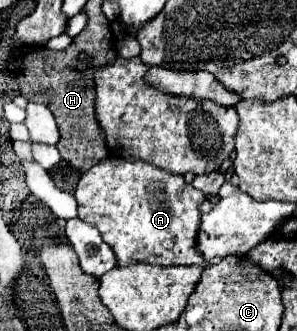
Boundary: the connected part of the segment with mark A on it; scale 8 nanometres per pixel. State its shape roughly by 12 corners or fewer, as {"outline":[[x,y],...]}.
{"outline":[[106,159],[78,217],[120,267],[204,267],[206,197],[182,175]]}

